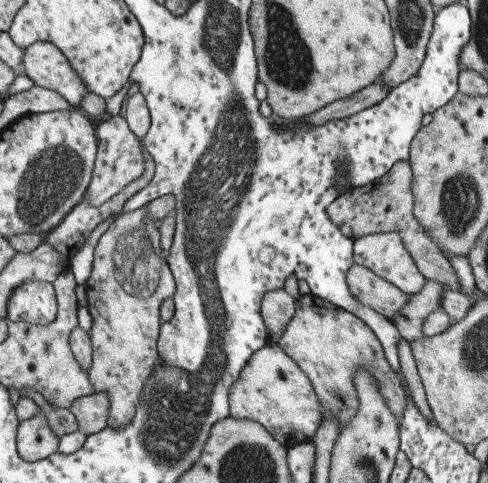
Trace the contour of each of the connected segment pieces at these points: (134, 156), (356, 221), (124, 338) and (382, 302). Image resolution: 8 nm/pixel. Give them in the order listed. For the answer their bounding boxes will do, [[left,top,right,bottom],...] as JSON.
[[83,115,145,207],[326,161,462,294],[84,206,176,429],[346,263,411,320]]

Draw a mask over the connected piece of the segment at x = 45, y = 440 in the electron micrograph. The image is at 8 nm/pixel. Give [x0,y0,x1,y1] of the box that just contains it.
[17,410,59,462]

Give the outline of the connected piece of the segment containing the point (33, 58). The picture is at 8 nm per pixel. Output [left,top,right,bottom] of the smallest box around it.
[22,41,89,109]

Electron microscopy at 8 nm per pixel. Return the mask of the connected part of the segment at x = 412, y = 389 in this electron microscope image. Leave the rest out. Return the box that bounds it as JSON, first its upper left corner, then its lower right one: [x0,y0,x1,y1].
[397,338,433,423]

